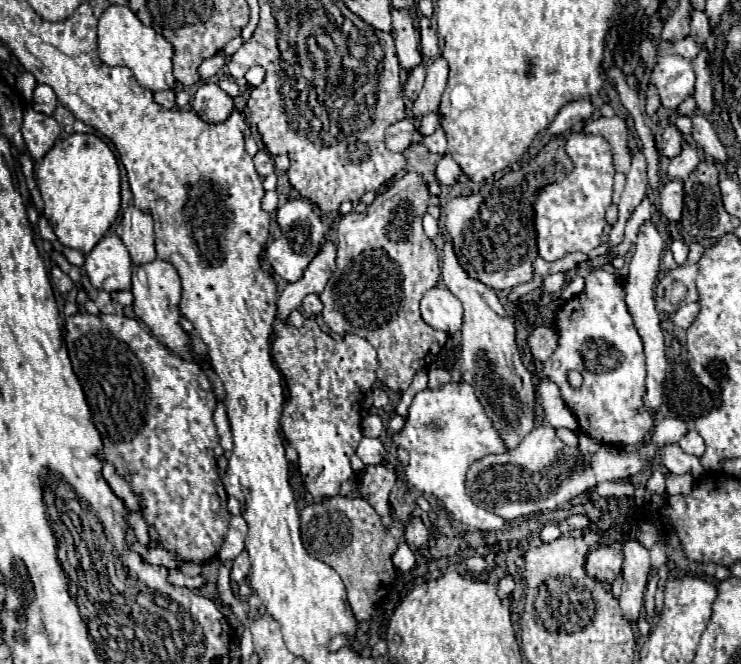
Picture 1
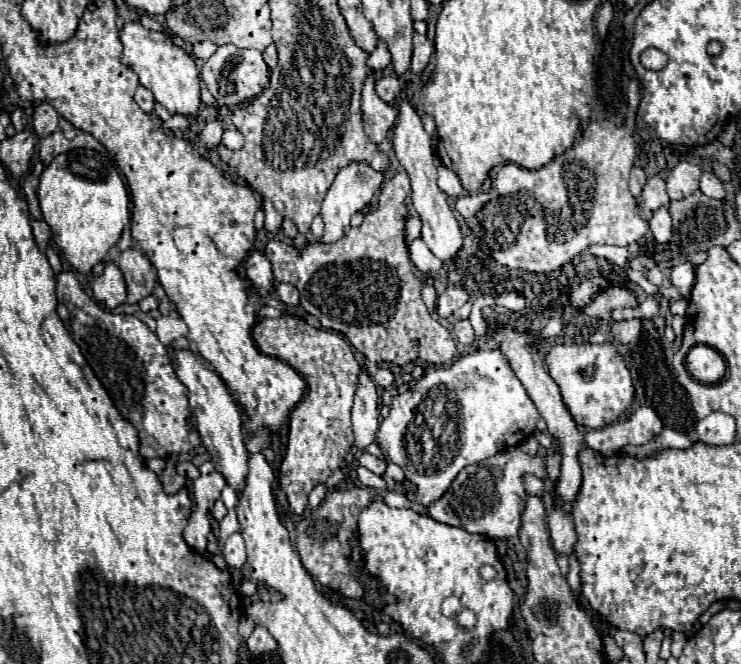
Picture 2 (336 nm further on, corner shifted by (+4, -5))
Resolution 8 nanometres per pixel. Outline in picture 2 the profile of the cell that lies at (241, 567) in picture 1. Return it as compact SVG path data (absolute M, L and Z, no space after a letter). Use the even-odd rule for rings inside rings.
M234 532L230 538L224 540L222 544L224 560L232 568L242 568L246 562L246 548L244 548L244 538L240 532Z

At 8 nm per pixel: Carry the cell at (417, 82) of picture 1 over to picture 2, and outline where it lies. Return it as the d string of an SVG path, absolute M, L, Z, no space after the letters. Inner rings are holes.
M382 76L382 78L376 80L374 90L384 102L396 104L398 96L402 92L402 78L398 78L398 76Z

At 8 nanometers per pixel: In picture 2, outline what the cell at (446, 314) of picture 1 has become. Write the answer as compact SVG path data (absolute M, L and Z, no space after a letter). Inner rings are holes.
M460 320L452 330L454 330L454 334L456 334L458 342L462 342L464 346L470 346L470 344L476 340L474 330L472 330L472 326L470 326L470 322L468 322L468 320Z

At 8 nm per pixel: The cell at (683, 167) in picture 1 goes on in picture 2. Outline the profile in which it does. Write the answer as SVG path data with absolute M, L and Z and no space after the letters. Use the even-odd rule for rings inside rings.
M666 208L658 210L648 224L650 224L650 230L652 230L656 242L660 242L660 244L670 242L670 238L672 238L672 218L670 218L670 212Z

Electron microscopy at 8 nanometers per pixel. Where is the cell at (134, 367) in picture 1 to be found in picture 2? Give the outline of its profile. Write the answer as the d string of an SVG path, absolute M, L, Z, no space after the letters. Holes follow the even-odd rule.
M70 270L56 276L56 294L58 302L70 310L74 342L116 402L120 414L136 426L140 454L144 458L166 458L172 452L190 452L202 446L198 432L190 426L192 410L188 404L188 390L176 378L168 346L164 346L136 316L120 316L102 310L84 294L76 274Z

